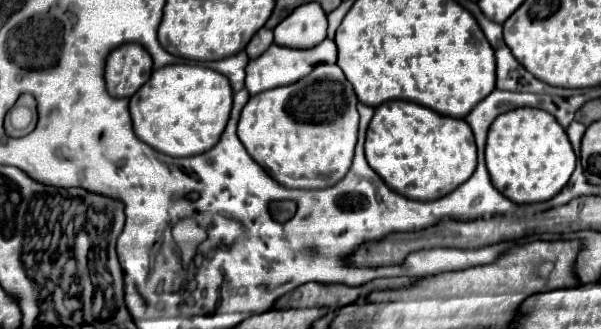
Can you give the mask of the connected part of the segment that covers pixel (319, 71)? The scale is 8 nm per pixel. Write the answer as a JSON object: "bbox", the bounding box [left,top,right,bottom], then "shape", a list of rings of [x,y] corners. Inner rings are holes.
{"bbox":[238,65,358,189],"shape":[[[318,65],[298,83],[250,97],[242,109],[238,137],[250,157],[290,189],[324,189],[350,169],[358,141],[358,97],[338,65]]]}

